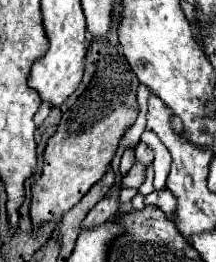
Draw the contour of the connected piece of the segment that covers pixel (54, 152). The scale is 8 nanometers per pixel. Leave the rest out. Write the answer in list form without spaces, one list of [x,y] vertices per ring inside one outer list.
[[[114,29],[110,31],[108,41],[108,47],[100,47],[98,43],[90,45],[86,59],[96,63],[94,77],[84,93],[74,101],[74,105],[64,111],[54,135],[48,139],[44,149],[42,173],[32,183],[30,219],[34,231],[38,231],[44,223],[60,219],[62,213],[74,207],[74,203],[80,201],[96,181],[102,179],[116,153],[120,137],[138,115],[136,89],[140,83],[120,53],[120,43]]]

